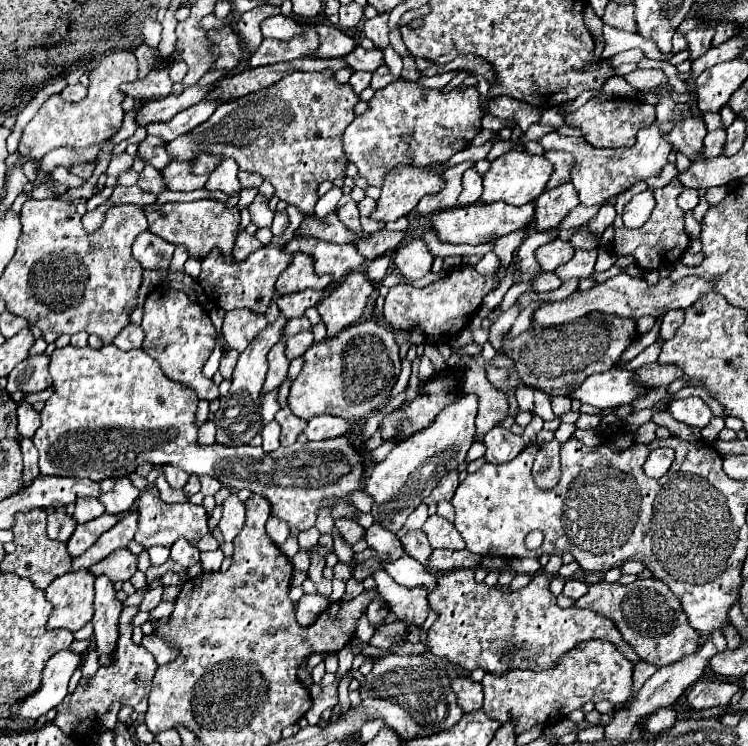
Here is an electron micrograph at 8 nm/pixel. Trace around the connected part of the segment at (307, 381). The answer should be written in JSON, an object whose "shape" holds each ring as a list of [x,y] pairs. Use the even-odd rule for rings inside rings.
{"shape":[[[376,321],[354,323],[336,337],[310,345],[304,359],[304,367],[294,379],[288,397],[288,407],[300,419],[312,419],[324,413],[344,419],[368,417],[390,397],[390,389],[400,375],[400,357],[394,335]]]}

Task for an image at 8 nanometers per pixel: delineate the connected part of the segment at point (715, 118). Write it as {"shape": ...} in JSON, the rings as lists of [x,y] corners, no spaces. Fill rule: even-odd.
{"shape":[[[707,112],[703,114],[703,120],[706,125],[708,132],[714,131],[716,129],[724,129],[720,114],[718,112]]]}

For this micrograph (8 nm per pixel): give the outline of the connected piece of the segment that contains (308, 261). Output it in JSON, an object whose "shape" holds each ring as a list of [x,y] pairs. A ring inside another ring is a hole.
{"shape":[[[296,253],[292,263],[280,273],[276,281],[276,295],[298,293],[304,289],[326,289],[332,283],[332,277],[316,277],[312,267],[312,257],[304,253]]]}

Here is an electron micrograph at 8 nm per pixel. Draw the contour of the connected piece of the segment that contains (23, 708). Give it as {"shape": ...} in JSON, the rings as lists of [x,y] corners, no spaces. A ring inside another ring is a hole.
{"shape":[[[58,651],[54,657],[46,661],[40,689],[24,697],[24,701],[16,701],[10,709],[10,721],[38,719],[46,715],[52,707],[56,707],[68,693],[68,679],[74,669],[80,665],[82,655],[68,651]]]}

